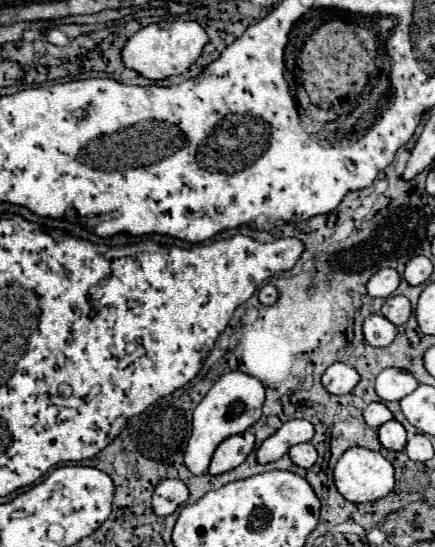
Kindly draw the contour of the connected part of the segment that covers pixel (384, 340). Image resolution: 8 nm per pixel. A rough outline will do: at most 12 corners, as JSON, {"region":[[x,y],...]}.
{"region":[[383,315],[365,319],[363,335],[373,347],[387,347],[397,327]]}

